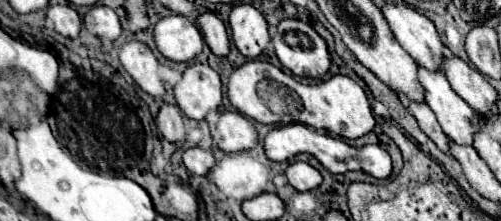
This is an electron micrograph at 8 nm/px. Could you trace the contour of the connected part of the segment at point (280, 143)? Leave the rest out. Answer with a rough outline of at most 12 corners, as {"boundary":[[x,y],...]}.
{"boundary":[[303,123],[267,133],[265,153],[285,161],[309,153],[335,175],[391,175],[379,145],[351,147]]}

